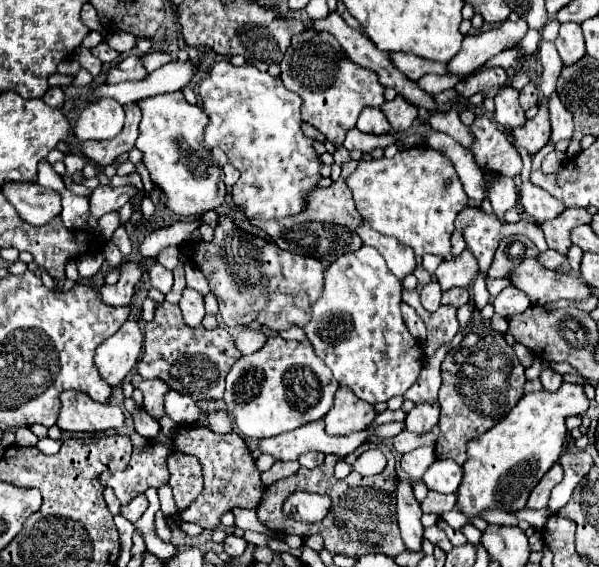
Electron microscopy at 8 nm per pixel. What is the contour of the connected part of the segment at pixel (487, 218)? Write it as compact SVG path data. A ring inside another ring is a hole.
M466 206L466 208L460 210L460 214L458 214L458 218L456 218L456 230L464 236L464 240L466 240L466 244L468 244L468 250L470 250L470 252L476 256L476 260L478 260L479 273L472 287L473 303L478 310L482 310L490 299L490 294L486 288L487 271L488 268L490 268L490 264L492 264L492 258L494 258L494 252L496 252L496 248L498 248L498 242L500 242L504 236L525 235L534 242L540 252L544 252L548 249L542 231L533 220L530 222L528 219L523 219L514 224L504 224L504 222L498 220L494 214L486 214L486 212L482 212L482 208L476 208L476 206Z

